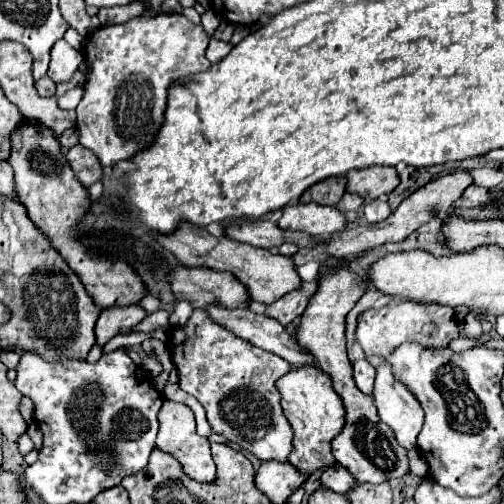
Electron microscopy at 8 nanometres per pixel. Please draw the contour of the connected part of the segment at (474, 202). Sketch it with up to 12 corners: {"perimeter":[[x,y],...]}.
{"perimeter":[[471,184],[455,208],[473,208],[491,202],[487,188]]}

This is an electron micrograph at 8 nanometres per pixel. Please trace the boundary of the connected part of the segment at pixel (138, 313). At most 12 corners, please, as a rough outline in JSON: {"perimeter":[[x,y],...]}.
{"perimeter":[[141,306],[103,310],[97,346],[129,334],[147,312]]}

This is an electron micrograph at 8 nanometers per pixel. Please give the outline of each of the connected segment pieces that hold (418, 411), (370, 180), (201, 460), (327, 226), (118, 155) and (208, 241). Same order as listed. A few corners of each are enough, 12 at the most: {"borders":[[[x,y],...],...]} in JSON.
{"borders":[[[387,362],[373,402],[399,446],[415,448],[425,414]],[[391,166],[347,174],[347,192],[371,202],[399,184]],[[171,400],[159,410],[157,446],[197,482],[215,480],[207,438],[193,410]],[[321,204],[285,206],[279,228],[331,236],[347,218]],[[183,14],[85,40],[79,142],[103,166],[149,146],[167,86],[207,70]],[[183,222],[157,242],[181,264],[227,270],[261,304],[301,278],[289,256]]]}

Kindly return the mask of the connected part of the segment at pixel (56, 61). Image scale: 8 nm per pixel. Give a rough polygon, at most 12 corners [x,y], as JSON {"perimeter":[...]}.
{"perimeter":[[65,40],[51,48],[49,78],[69,80],[83,56]]}

